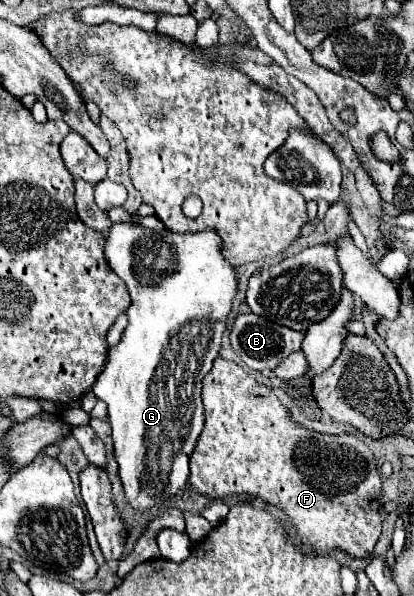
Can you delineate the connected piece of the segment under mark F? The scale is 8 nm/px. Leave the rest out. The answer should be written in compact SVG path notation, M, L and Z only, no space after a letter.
M216 358L212 370L206 374L202 402L206 424L190 458L190 486L194 490L208 500L250 494L268 506L276 506L290 518L300 544L312 552L330 554L332 550L344 550L352 558L372 554L382 530L382 474L376 470L376 458L366 442L352 434L332 436L296 424L272 388L260 384L240 364L224 358Z

